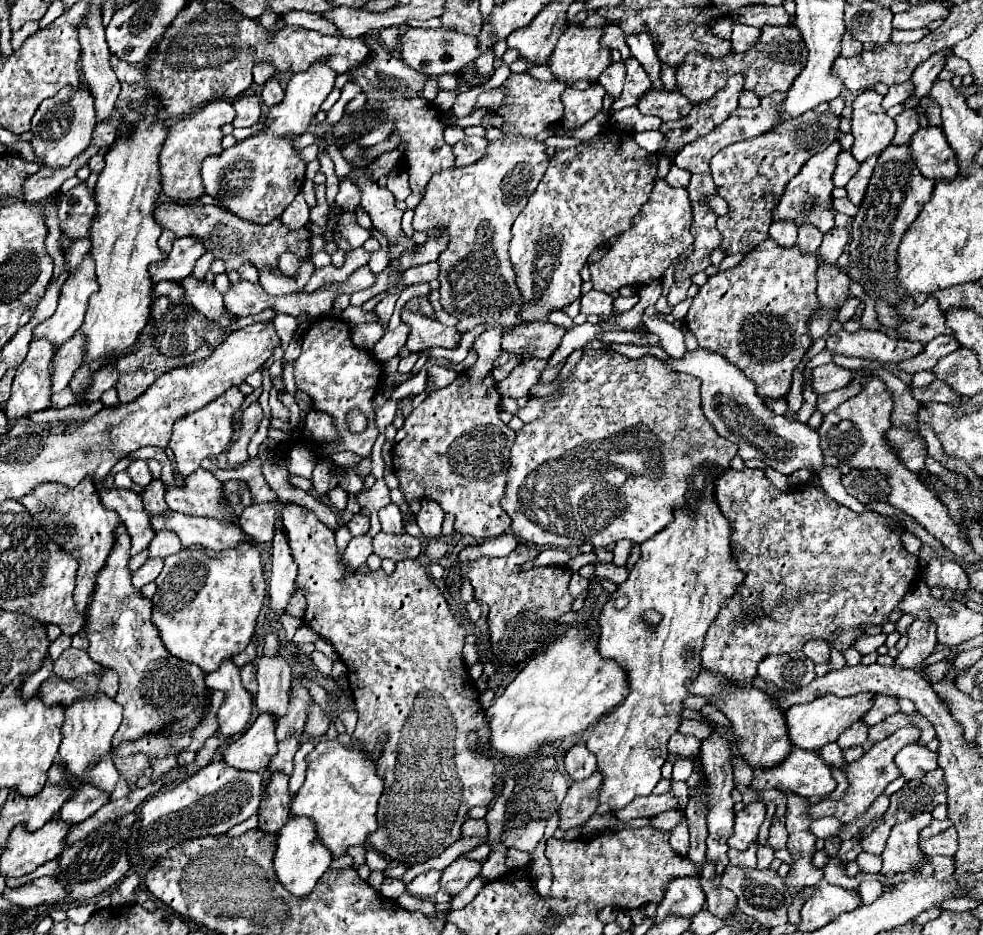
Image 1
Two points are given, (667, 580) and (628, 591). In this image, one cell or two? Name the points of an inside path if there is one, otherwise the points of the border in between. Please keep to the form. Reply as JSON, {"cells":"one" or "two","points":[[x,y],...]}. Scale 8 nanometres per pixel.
{"cells":"one","points":[[653,586]]}

